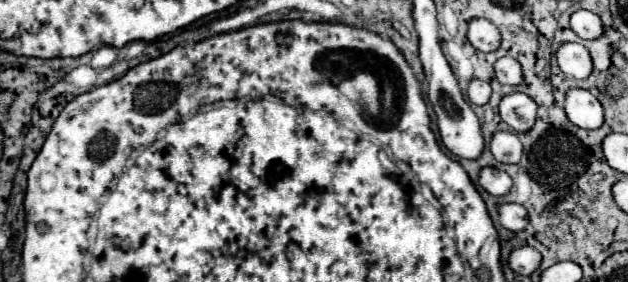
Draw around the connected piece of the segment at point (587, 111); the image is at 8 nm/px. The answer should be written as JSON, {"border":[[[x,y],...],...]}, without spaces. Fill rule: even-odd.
{"border":[[[569,90],[565,96],[565,112],[573,124],[585,130],[601,128],[603,106],[589,90]]]}

